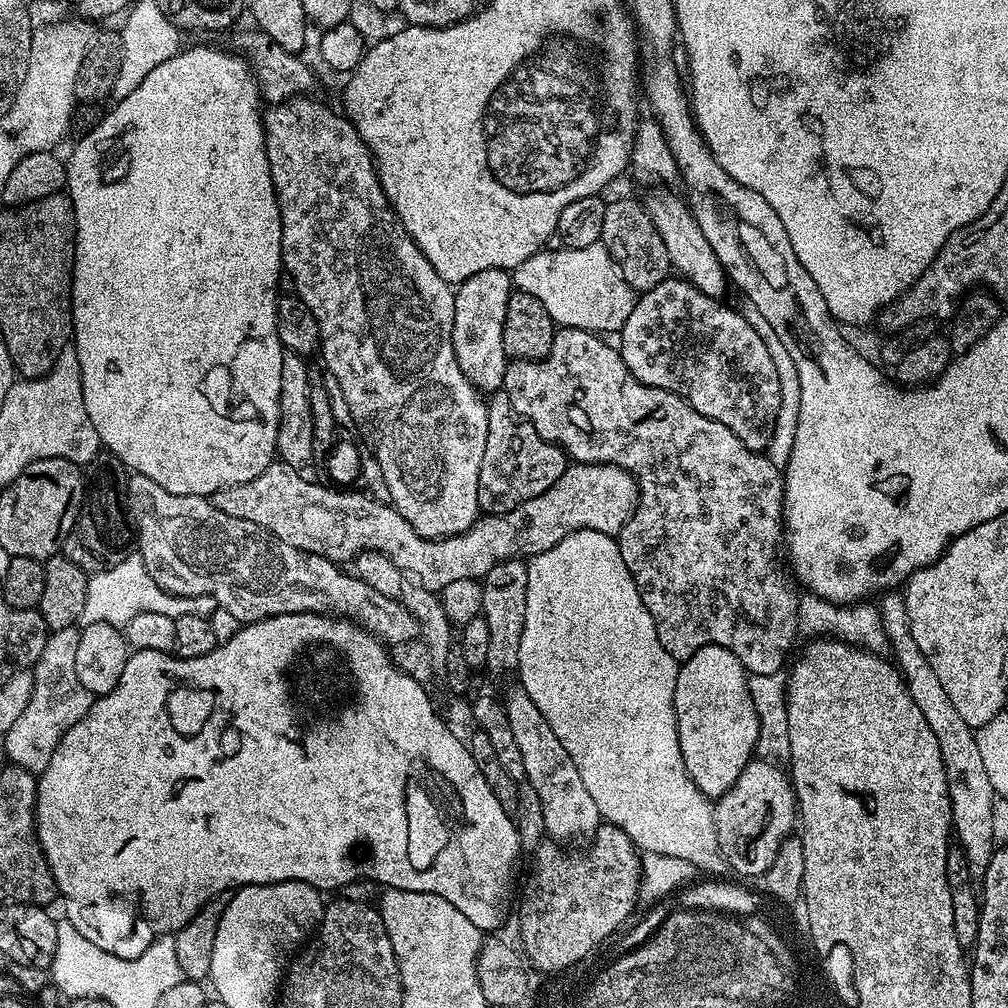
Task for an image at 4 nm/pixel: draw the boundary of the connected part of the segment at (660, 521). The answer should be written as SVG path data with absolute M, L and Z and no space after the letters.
M557 327L550 354L544 360L512 360L504 375L502 391L510 398L510 406L523 418L529 420L552 444L557 444L565 453L578 464L617 464L624 468L636 480L640 488L640 501L636 512L626 522L626 526L618 533L618 543L622 562L626 562L626 570L634 578L638 586L638 594L650 610L650 614L656 623L658 638L665 650L678 662L691 658L695 652L702 650L707 644L717 644L735 654L744 667L753 676L758 674L774 674L785 667L786 661L793 655L792 643L798 640L800 627L798 626L798 606L801 593L796 592L798 584L791 575L783 576L780 573L780 564L776 561L776 547L782 544L782 529L784 523L784 477L781 469L774 466L774 462L768 459L764 452L751 452L740 439L722 422L714 422L698 410L694 410L681 396L673 392L667 392L654 386L646 386L634 378L634 374L628 372L619 351L608 344L603 344L601 337L595 332L587 332L581 328Z

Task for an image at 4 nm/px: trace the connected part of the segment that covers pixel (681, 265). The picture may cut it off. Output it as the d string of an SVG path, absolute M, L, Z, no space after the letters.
M656 186L651 189L648 197L643 197L642 203L648 211L654 226L661 235L662 243L666 246L666 253L669 254L671 267L679 273L688 283L694 285L702 294L707 296L723 297L723 292L730 288L728 275L724 273L722 262L714 254L714 246L706 242L706 234L698 226L695 217L692 216L692 209L688 207L683 199L680 200L664 186Z

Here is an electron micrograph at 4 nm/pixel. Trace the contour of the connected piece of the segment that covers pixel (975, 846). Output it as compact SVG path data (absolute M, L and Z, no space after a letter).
M896 590L883 593L879 597L878 607L882 626L888 635L890 652L893 652L891 655L904 678L904 684L910 690L910 698L914 698L926 722L930 722L930 730L934 730L934 738L938 738L938 750L942 750L942 766L946 770L955 839L960 839L957 841L959 847L964 849L973 881L983 881L997 843L996 812L992 807L998 804L998 797L990 786L990 777L986 774L986 766L978 750L976 732L966 722L962 722L938 674L934 674L934 666L930 666L930 662L926 662L926 654L918 650L918 642L914 642L914 634L910 634L910 616L906 614L903 595Z

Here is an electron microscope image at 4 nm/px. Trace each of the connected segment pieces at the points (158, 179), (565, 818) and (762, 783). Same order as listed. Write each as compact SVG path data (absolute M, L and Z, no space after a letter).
M200 44L197 48L185 47L174 54L162 66L150 70L146 78L142 78L142 86L138 90L130 90L126 98L115 101L105 111L104 116L90 130L90 134L79 137L75 141L72 153L66 156L68 182L66 195L72 199L76 215L76 259L72 261L72 335L74 347L78 354L78 366L82 374L82 402L86 402L86 414L90 414L90 422L94 422L94 430L98 430L101 445L112 455L117 456L125 469L131 470L137 476L150 478L150 482L158 482L162 490L170 490L170 494L183 496L206 496L211 498L218 490L238 486L242 482L250 482L250 478L258 478L262 470L266 470L277 459L276 439L278 438L278 422L280 421L280 395L282 394L282 362L286 350L278 338L278 322L276 321L276 287L282 280L282 214L278 206L278 198L274 184L270 178L270 164L266 158L266 138L264 137L264 122L262 119L262 93L256 84L256 78L248 67L248 61L243 56L220 48L207 48Z
M513 686L502 696L505 716L509 720L510 731L522 754L523 769L527 786L532 787L536 800L540 803L539 819L544 831L553 841L584 840L595 836L596 829L602 823L598 806L594 806L594 798L586 790L582 778L578 775L578 766L570 759L570 754L558 742L554 730L550 730L550 722L542 718L542 710L534 706L530 694L519 686Z
M763 758L752 759L738 774L738 782L714 804L720 852L729 869L740 876L763 877L777 858L780 844L793 835L797 824L796 792L789 773L779 763Z

